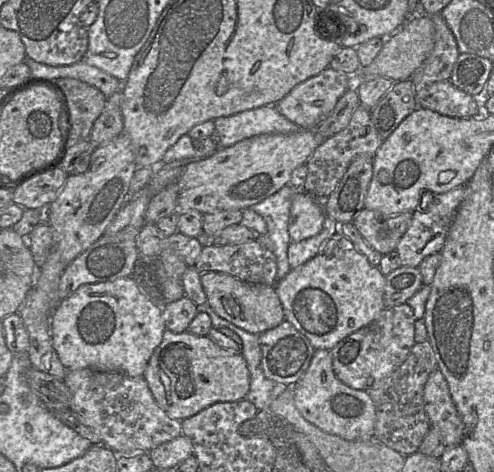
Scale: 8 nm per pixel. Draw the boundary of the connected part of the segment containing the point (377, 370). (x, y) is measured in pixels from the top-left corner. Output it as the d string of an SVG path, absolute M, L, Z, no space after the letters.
M408 303L385 308L373 321L338 342L331 350L336 377L358 390L369 390L395 371L408 357L415 341L415 315Z

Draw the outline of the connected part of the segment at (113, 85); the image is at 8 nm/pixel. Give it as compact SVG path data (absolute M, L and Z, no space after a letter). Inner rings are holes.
M26 58L24 62L29 66L32 76L52 79L75 78L95 86L107 98L114 92L122 90L124 83L100 68L83 61L64 66L51 66L30 58Z

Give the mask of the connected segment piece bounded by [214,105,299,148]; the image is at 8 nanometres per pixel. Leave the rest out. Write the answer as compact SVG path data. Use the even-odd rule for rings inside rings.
M266 105L214 120L215 135L222 148L261 134L290 134L299 127L280 114L275 106Z

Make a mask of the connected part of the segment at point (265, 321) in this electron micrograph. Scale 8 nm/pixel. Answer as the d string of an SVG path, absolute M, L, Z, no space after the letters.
M221 272L201 273L201 283L207 304L221 318L253 334L273 329L285 320L281 301L275 286L251 284Z

